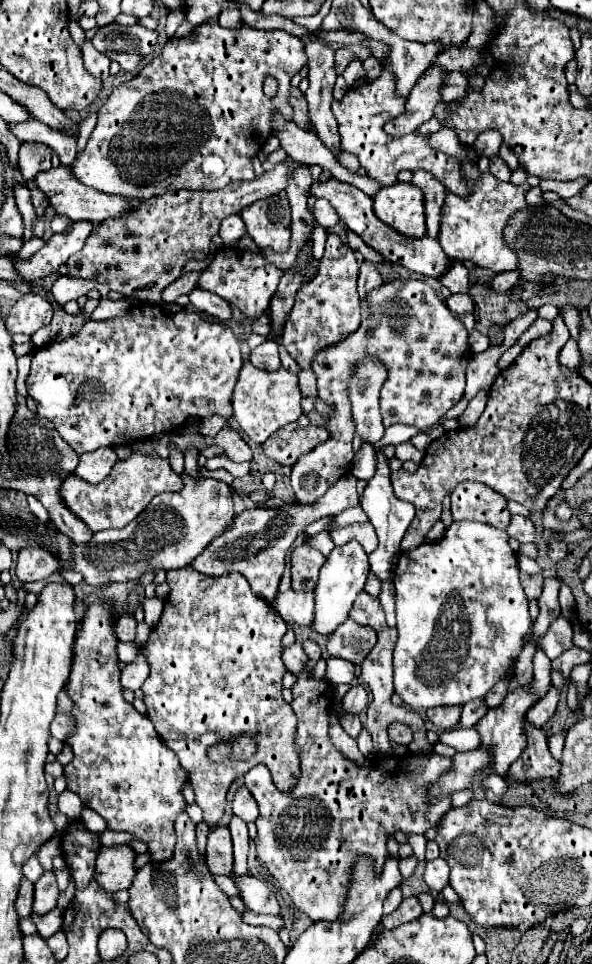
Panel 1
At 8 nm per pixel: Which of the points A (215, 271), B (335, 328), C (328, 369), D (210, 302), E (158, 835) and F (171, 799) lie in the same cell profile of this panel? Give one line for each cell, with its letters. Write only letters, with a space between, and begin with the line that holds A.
A
B
C
D
E F

